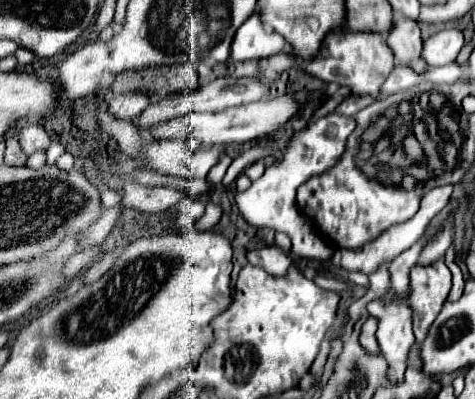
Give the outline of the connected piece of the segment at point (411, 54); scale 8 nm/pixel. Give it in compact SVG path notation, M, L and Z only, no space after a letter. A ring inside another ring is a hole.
M395 17L393 29L387 35L387 45L393 49L397 63L409 65L415 71L425 71L425 63L419 59L423 41L417 21L409 17Z

